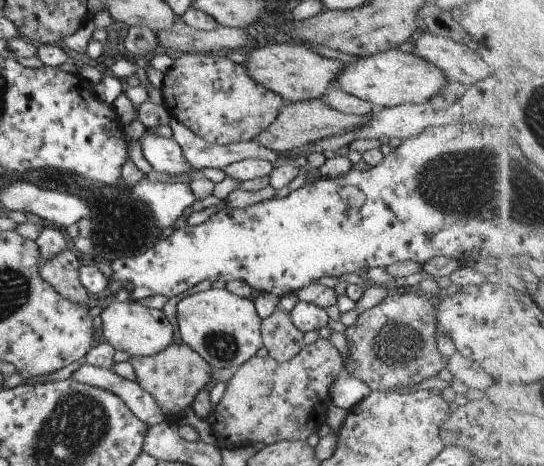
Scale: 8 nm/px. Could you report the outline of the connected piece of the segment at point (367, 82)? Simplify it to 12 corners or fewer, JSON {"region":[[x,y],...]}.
{"region":[[413,52],[345,65],[336,87],[383,108],[427,102],[444,73]]}

